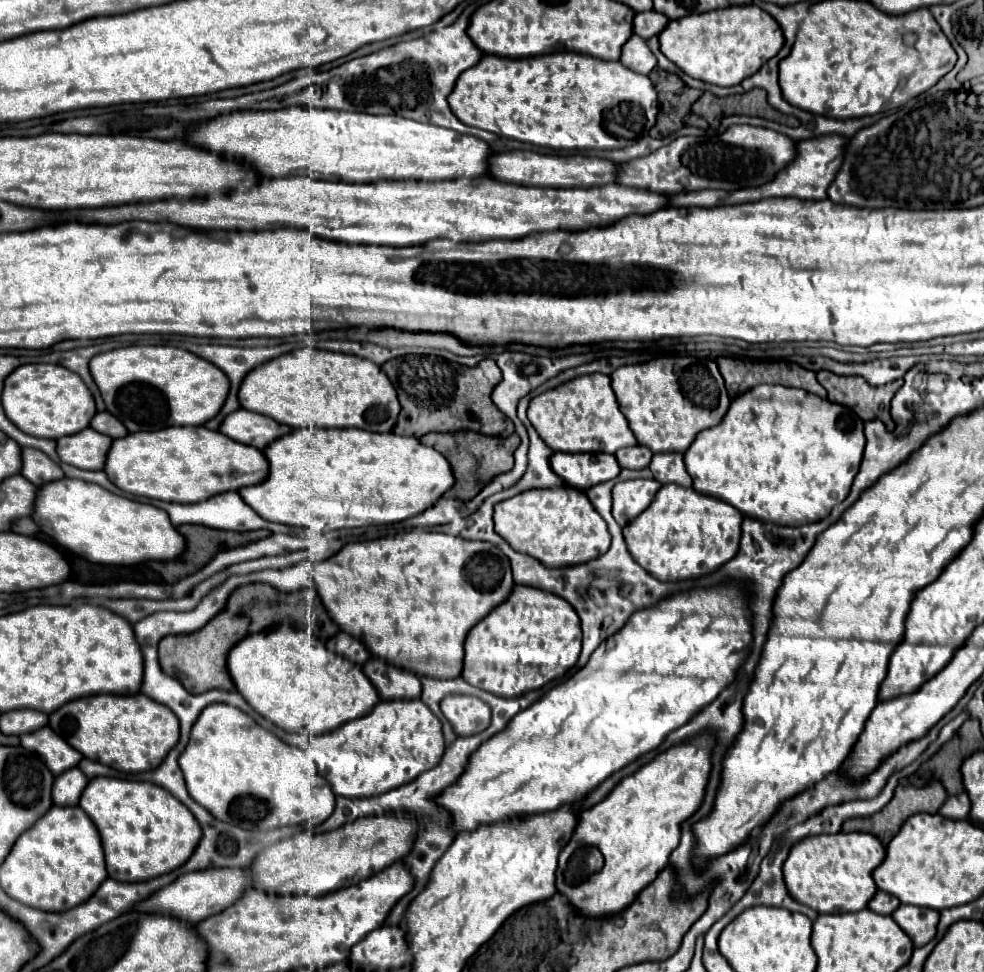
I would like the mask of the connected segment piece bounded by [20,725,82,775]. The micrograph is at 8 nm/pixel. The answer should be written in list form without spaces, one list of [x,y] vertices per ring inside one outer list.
[[[48,725],[40,731],[20,735],[20,745],[26,751],[36,753],[54,775],[64,773],[68,767],[76,767],[82,759],[80,751],[64,743],[64,739],[60,739],[60,735],[56,735]]]

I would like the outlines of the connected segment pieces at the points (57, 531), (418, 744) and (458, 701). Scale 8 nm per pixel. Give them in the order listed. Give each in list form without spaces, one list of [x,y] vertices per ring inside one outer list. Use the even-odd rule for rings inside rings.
[[[64,477],[42,485],[36,493],[32,519],[56,543],[80,553],[92,563],[138,565],[144,561],[168,561],[178,557],[186,547],[184,537],[174,529],[166,511],[114,495],[100,485],[82,479]]]
[[[396,699],[380,701],[368,715],[352,719],[336,731],[312,735],[308,749],[336,795],[374,797],[436,767],[444,755],[444,737],[440,719],[420,699]]]
[[[448,695],[440,707],[458,735],[474,735],[490,725],[490,707],[478,697]]]

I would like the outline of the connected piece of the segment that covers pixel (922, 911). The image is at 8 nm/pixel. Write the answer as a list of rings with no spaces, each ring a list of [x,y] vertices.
[[[900,905],[900,907],[892,913],[892,919],[894,919],[894,921],[904,929],[904,933],[912,939],[914,947],[922,947],[924,943],[928,943],[928,941],[934,937],[940,915],[938,915],[936,909]]]

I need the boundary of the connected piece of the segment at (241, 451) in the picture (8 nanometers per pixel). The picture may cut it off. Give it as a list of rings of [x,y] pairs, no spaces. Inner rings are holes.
[[[178,426],[166,427],[150,433],[128,433],[124,439],[114,439],[104,471],[108,479],[122,491],[142,497],[152,497],[172,503],[198,503],[218,495],[220,491],[238,491],[246,485],[256,485],[266,479],[268,463],[264,463],[264,453],[256,447],[236,443],[220,431],[210,431],[206,427]]]

